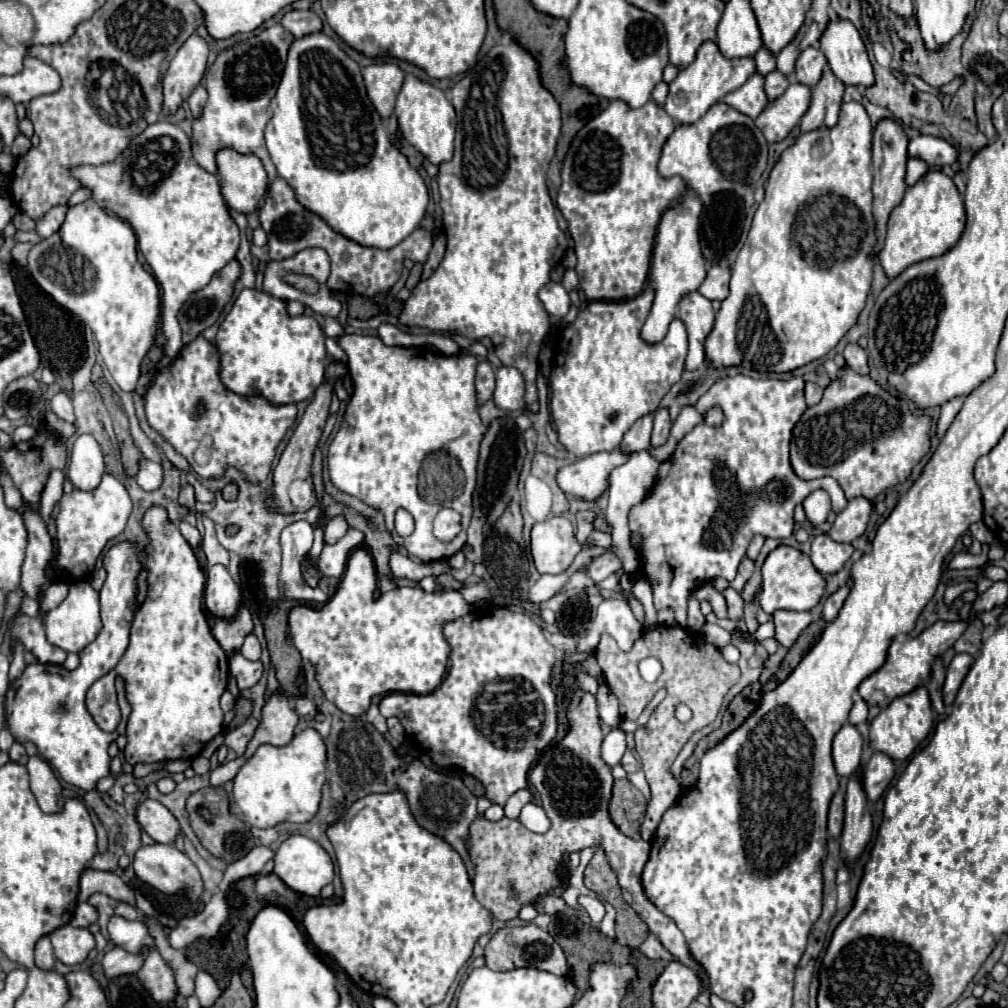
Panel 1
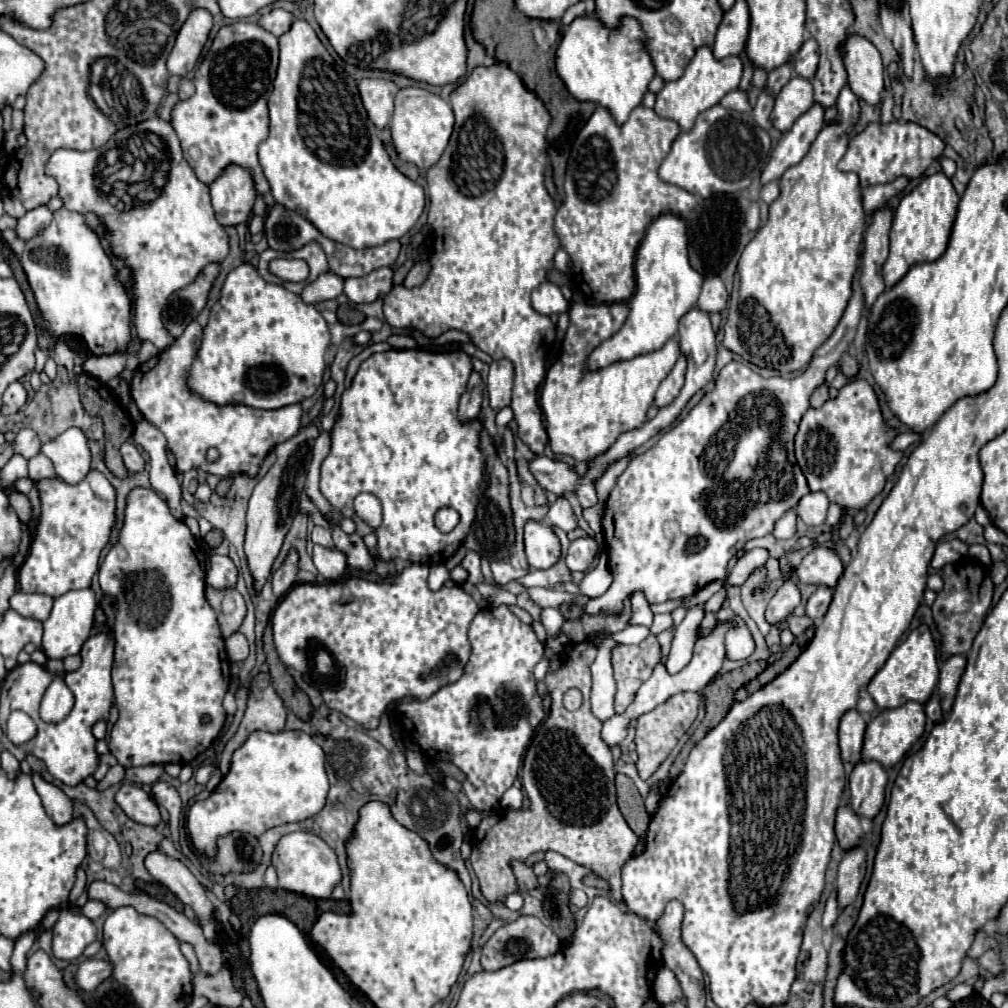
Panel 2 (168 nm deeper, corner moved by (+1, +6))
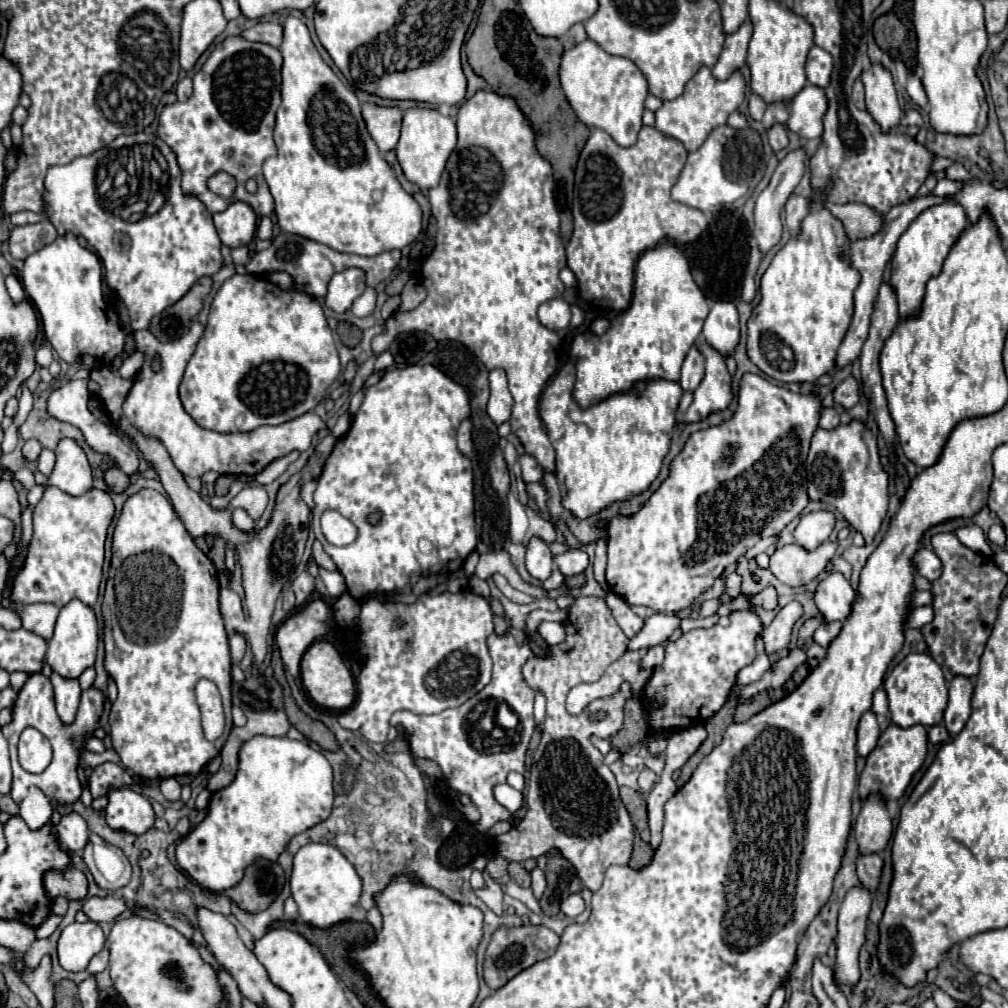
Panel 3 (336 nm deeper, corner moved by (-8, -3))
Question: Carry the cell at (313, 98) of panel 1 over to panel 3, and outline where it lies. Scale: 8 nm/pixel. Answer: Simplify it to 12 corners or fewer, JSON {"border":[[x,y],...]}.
{"border":[[283,24],[279,228],[375,256],[423,228],[361,102]]}

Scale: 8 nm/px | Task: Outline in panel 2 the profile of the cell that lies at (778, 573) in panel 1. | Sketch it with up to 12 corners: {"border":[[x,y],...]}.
{"border":[[794,579],[768,603],[766,621],[778,625],[800,603]]}

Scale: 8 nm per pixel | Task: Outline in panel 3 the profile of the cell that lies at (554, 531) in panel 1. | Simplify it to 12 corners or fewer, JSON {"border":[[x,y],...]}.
{"border":[[531,538],[527,544],[527,570],[547,580],[553,554],[547,542]]}

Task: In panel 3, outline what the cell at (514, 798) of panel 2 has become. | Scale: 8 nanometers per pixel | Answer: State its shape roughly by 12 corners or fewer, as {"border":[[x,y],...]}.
{"border":[[509,784],[495,786],[493,794],[511,814],[523,806],[523,794]]}

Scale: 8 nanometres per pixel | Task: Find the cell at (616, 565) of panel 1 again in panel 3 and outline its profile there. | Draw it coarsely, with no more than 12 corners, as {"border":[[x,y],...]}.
{"border":[[569,550],[555,558],[565,576],[577,576],[589,566],[585,550]]}

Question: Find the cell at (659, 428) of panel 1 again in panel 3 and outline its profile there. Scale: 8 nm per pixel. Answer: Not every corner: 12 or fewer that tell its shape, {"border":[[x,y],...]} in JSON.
{"border":[[691,346],[683,362],[683,392],[693,392],[703,378],[703,356]]}

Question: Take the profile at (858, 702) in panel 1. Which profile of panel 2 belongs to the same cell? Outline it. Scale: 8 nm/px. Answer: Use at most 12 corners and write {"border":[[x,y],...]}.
{"border":[[866,689],[860,691],[856,709],[872,713],[876,709],[874,699]]}

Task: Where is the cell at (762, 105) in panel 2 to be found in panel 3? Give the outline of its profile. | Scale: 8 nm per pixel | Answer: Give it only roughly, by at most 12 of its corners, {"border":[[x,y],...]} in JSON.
{"border":[[783,124],[767,130],[769,144],[775,152],[789,144]]}

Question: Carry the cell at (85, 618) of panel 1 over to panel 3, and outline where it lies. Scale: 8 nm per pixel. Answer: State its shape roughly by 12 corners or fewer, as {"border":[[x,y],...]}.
{"border":[[71,600],[59,612],[45,660],[79,678],[93,666],[99,624]]}

